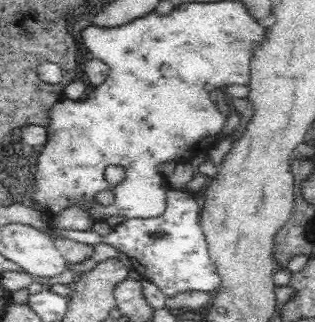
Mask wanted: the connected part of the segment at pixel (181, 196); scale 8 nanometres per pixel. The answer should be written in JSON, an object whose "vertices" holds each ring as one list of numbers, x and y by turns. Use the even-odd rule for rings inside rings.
{"vertices":[[169,188,167,192,166,202,165,211,161,215,126,219,105,237,92,230,80,232,51,228,48,233,52,239,56,236,65,236,88,246,105,242,117,248,121,254,130,259,132,270,150,282,154,282,168,299,186,291,214,294,220,288,221,276,213,260,208,258,208,252,188,252,190,242,192,242,192,248,194,248,194,242,200,242,200,246,204,246,202,244,203,230,200,230,199,224,201,209,198,207,198,202,189,193,172,188]]}

